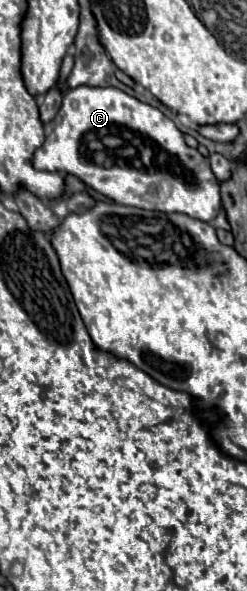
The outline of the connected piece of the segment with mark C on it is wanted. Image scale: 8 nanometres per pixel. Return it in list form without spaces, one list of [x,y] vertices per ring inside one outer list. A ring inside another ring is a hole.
[[[69,89],[63,97],[63,105],[55,115],[53,131],[45,143],[35,151],[33,167],[39,171],[59,171],[63,175],[77,175],[97,193],[121,203],[161,213],[185,213],[199,221],[211,221],[221,211],[219,181],[209,167],[209,159],[197,149],[189,147],[183,133],[175,123],[165,117],[157,107],[127,95],[121,89]]]

